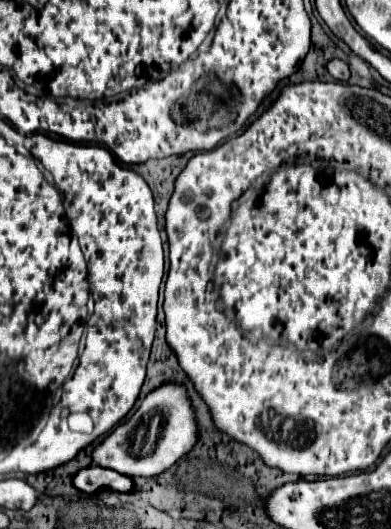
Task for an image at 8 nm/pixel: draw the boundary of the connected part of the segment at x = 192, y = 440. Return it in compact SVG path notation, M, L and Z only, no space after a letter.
M162 383L160 387L152 389L140 409L126 421L126 423L120 423L94 451L92 459L96 465L100 467L106 467L106 469L112 469L112 471L118 471L122 475L128 475L128 477L154 477L154 475L160 475L164 473L166 469L170 469L180 457L188 455L194 445L198 441L198 423L196 423L196 413L192 409L192 401L188 397L188 391L184 385L180 383Z

